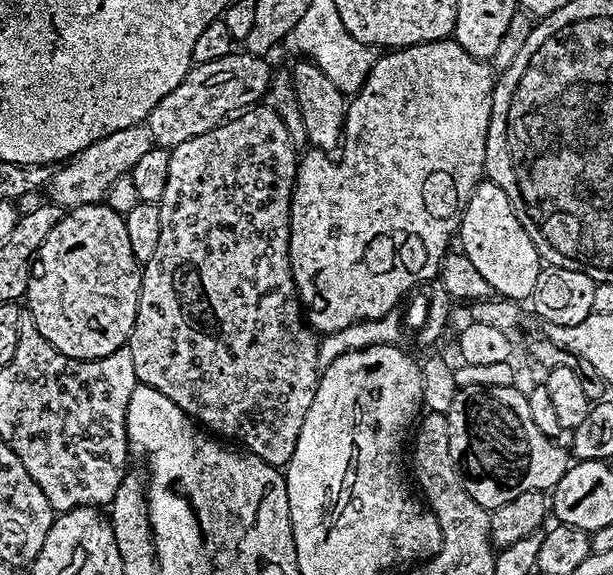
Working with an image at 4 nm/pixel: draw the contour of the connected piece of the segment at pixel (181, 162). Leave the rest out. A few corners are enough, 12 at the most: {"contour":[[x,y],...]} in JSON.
{"contour":[[245,109],[171,150],[139,384],[287,466],[320,342],[298,149]]}

